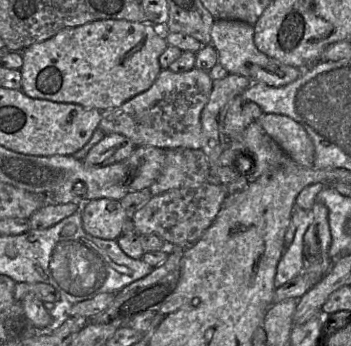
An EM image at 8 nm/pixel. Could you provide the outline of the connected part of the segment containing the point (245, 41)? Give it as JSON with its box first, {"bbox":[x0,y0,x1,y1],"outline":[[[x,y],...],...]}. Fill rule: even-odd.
{"bbox":[211,19,270,78],"outline":[[[216,19],[211,28],[211,44],[217,51],[218,62],[232,74],[251,78],[251,66],[265,66],[270,59],[255,46],[254,26],[241,20]]]}

